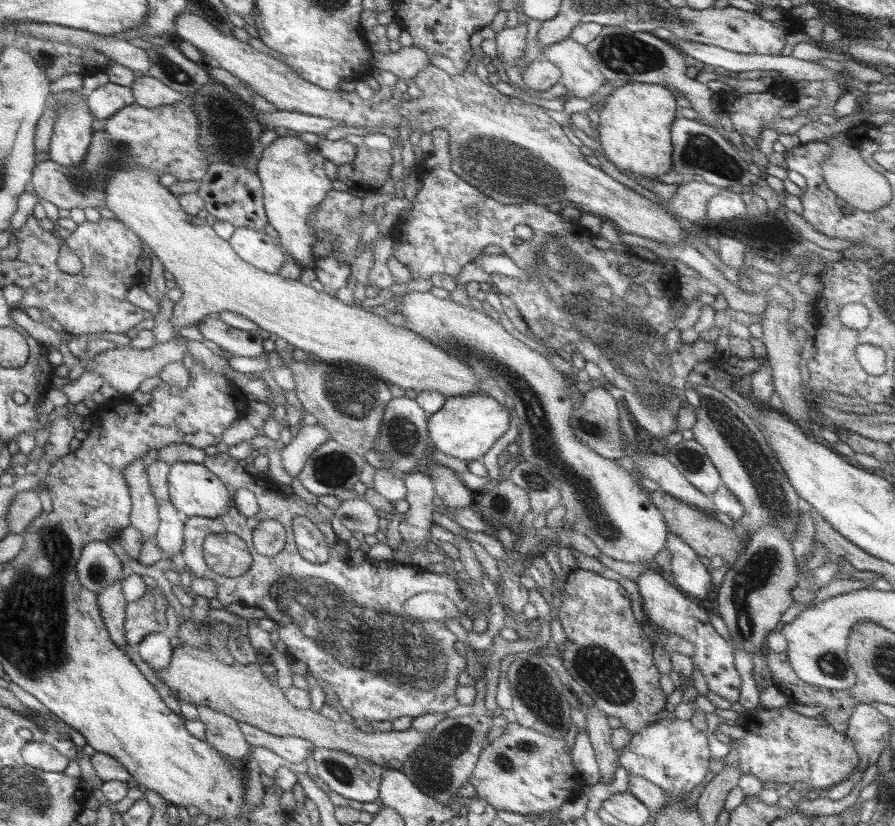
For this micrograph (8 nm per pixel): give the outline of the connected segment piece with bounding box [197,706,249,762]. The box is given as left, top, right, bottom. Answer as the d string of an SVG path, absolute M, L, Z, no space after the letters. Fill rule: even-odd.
M197 708L199 720L205 724L205 742L211 744L223 758L233 762L245 762L249 754L249 744L239 730L239 724L211 708Z

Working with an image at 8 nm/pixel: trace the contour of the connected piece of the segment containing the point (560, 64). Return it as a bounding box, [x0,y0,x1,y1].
[541,38,603,98]

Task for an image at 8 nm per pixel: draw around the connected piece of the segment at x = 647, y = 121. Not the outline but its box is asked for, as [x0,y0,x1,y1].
[597,84,677,176]

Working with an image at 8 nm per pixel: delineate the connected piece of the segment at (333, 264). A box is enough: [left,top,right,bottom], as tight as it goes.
[313,256,351,296]

